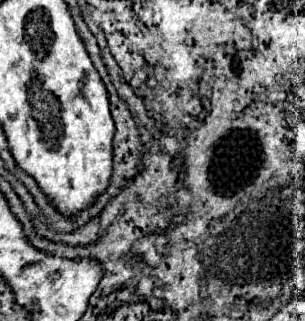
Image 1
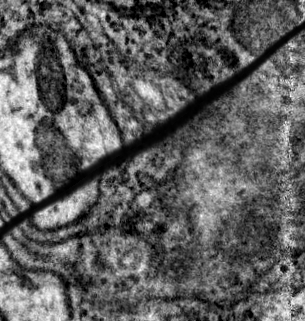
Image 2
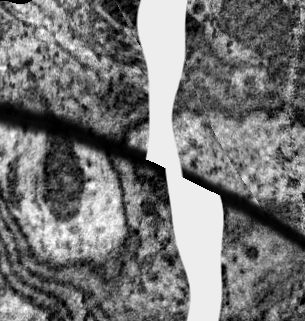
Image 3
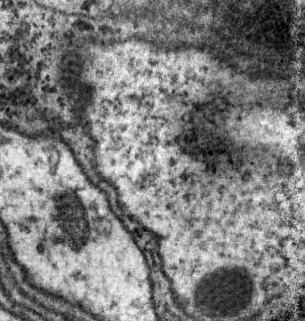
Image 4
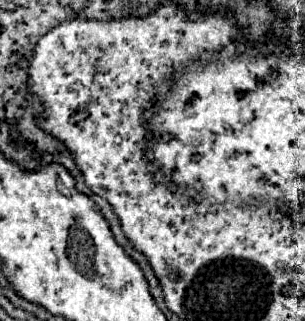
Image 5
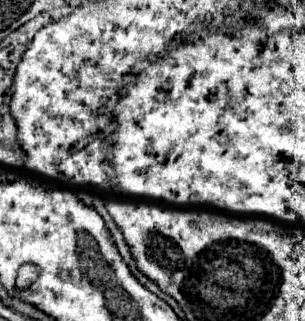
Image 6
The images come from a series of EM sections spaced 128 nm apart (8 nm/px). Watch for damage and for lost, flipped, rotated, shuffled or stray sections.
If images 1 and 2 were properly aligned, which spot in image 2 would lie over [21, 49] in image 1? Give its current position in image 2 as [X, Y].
[29, 58]

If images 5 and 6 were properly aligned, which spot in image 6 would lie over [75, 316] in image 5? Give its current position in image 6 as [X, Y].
[77, 303]

